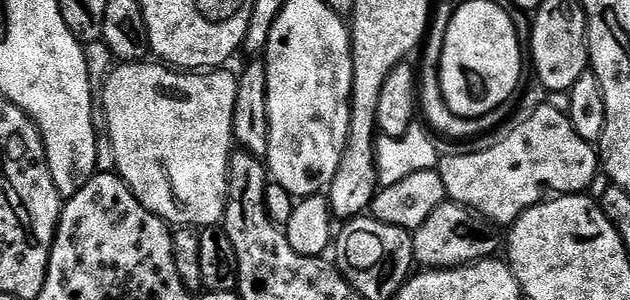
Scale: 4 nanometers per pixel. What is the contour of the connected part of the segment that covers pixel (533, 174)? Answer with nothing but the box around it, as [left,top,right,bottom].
[435,102,599,226]

